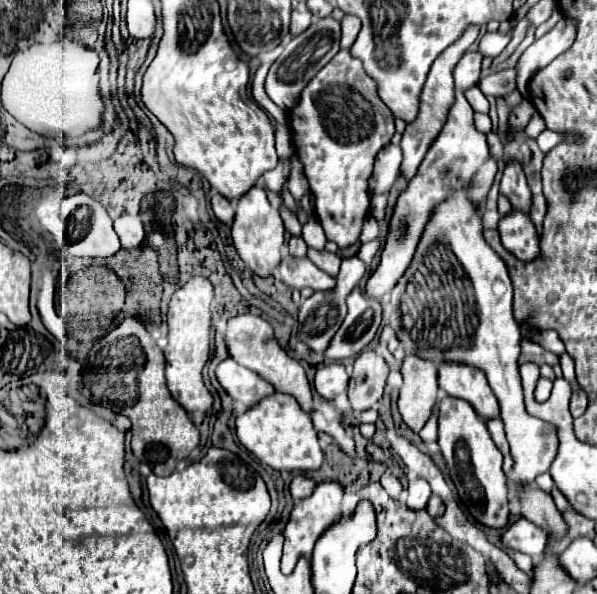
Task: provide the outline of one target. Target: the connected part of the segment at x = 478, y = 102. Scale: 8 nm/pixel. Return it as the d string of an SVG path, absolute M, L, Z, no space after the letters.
M472 86L470 90L466 90L466 100L476 112L488 112L488 100L478 86Z

